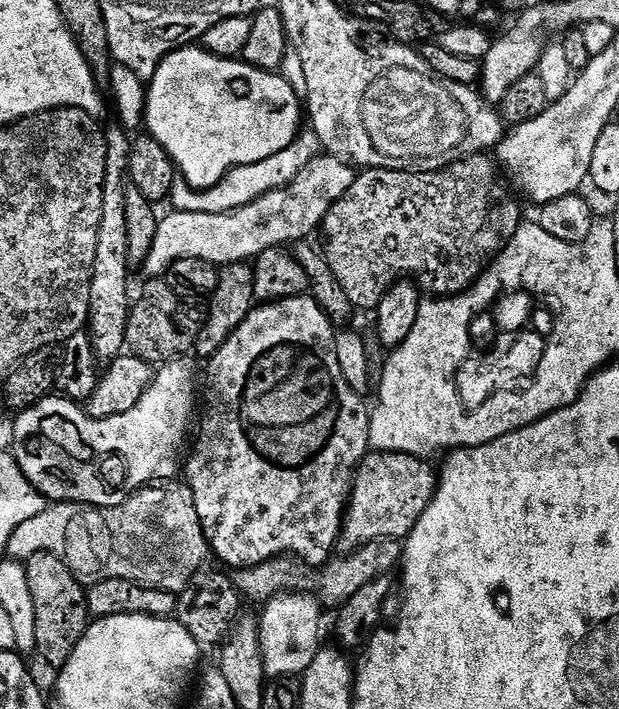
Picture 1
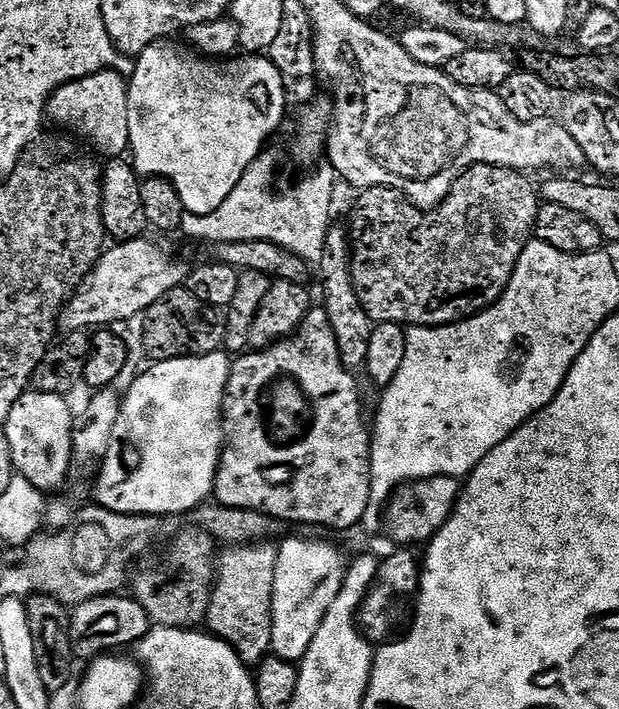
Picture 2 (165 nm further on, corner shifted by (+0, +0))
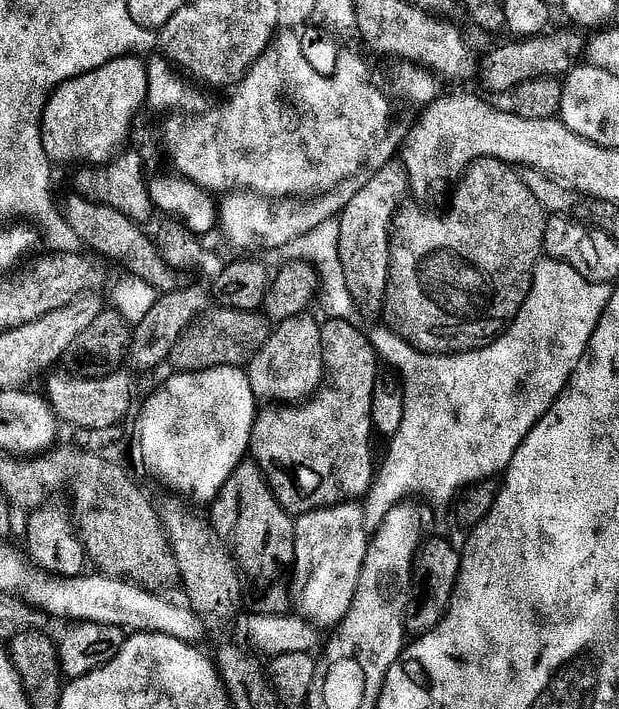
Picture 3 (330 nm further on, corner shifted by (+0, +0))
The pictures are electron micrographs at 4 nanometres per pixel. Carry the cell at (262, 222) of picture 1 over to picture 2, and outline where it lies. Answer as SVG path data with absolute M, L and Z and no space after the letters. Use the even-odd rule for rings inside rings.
M137 238L116 242L101 256L92 269L82 290L68 301L67 315L72 321L66 328L68 332L87 329L87 324L96 326L116 326L119 320L132 320L148 311L149 306L158 302L162 294L181 287L189 275L189 265L179 264L164 248L159 248L149 238Z

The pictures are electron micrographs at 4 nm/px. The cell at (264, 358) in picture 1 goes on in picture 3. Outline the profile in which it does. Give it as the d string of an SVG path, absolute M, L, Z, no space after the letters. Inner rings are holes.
M328 318L323 321L320 330L320 349L324 352L324 371L328 388L321 387L311 399L299 406L281 407L284 409L280 412L280 420L260 418L252 428L251 459L263 472L277 502L289 514L317 512L319 508L330 508L355 501L357 499L355 496L367 497L372 476L374 480L372 395L378 379L376 373L378 357L371 339L367 335L363 336L350 320Z

